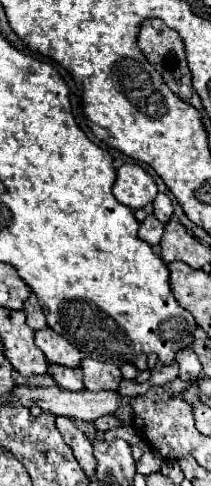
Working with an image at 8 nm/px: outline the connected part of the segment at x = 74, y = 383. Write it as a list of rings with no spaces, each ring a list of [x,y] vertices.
[[[52,364],[52,366],[48,368],[48,372],[54,376],[54,380],[58,382],[58,386],[64,388],[64,390],[70,390],[70,392],[86,390],[84,380],[82,380],[82,374],[80,374],[78,368],[66,368],[66,366],[56,366],[56,364]]]

